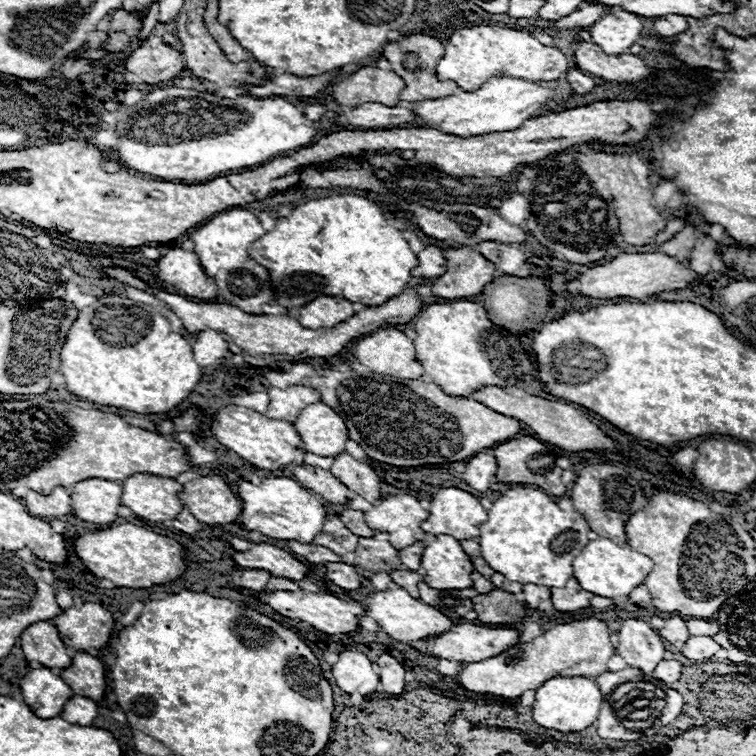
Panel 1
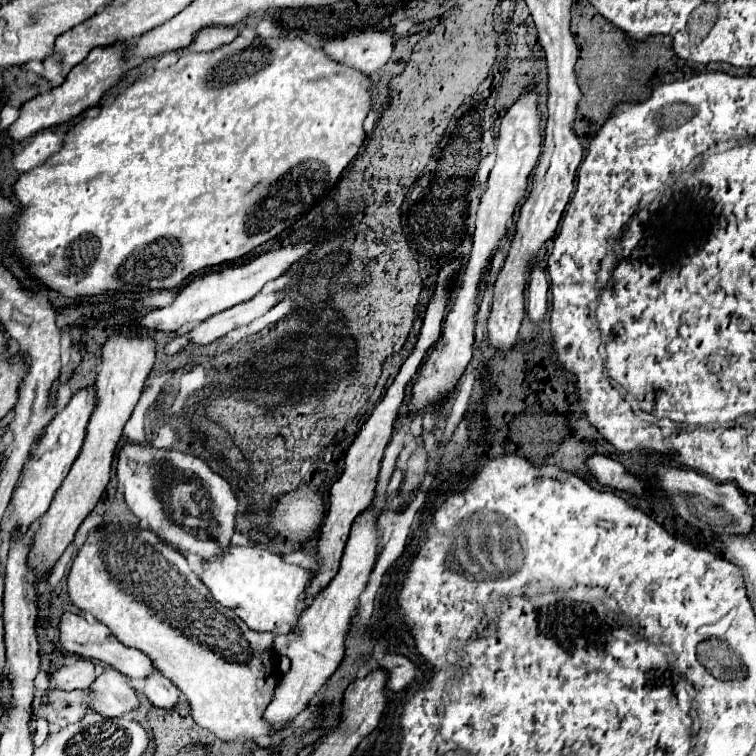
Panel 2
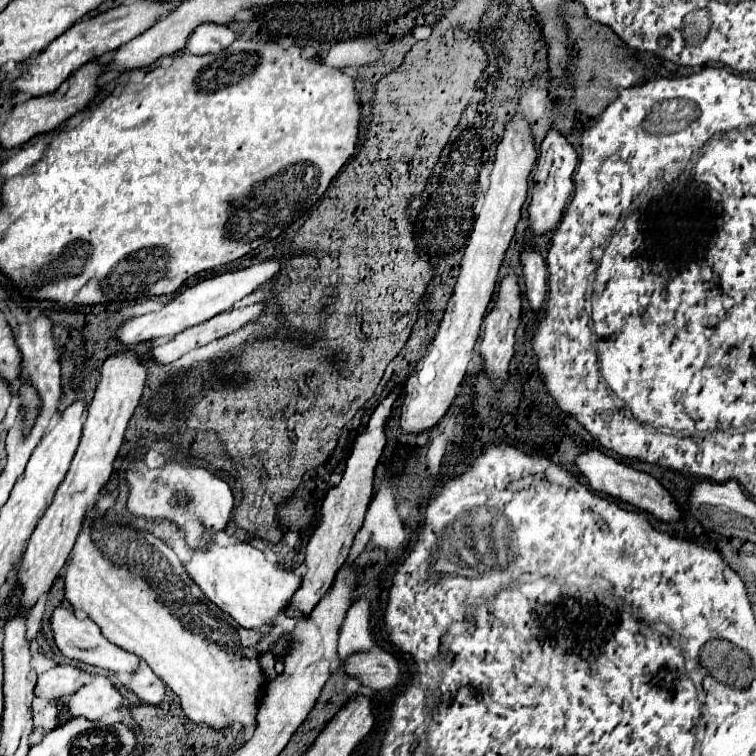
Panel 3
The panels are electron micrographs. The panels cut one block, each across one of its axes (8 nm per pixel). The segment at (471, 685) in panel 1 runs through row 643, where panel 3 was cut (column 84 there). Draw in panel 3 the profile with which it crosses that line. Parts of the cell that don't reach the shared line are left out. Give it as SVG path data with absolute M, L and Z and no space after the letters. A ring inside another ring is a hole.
M88 512L70 566L64 574L64 592L66 600L76 610L84 610L102 628L108 640L138 654L168 684L192 722L206 724L214 730L240 726L252 732L256 728L260 694L264 694L264 686L268 684L258 662L258 642L262 634L258 630L242 628L230 614L212 604L192 582L174 550L152 532L132 528L114 514L100 516Z

